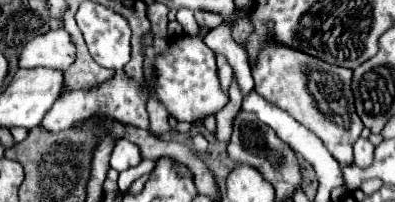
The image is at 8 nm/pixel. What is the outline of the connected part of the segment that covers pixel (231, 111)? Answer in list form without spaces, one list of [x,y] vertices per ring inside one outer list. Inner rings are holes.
[[[233,76],[232,83],[229,88],[229,103],[223,108],[221,113],[215,115],[217,119],[217,129],[215,129],[215,137],[219,141],[229,141],[229,137],[233,135],[233,119],[237,117],[237,113],[240,111],[243,95],[238,88],[235,76]]]

